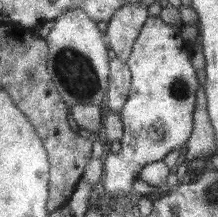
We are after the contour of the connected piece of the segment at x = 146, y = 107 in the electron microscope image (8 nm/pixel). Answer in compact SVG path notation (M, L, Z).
M150 16L137 35L127 64L133 80L128 101L120 113L123 119L121 150L118 153L110 151L103 156L103 178L95 192L95 199L103 191L119 196L132 192L142 167L160 161L174 149L184 149L182 145L192 131L192 109L199 85L196 85L194 69L190 65L190 51L180 37L180 27L166 25L158 17Z

